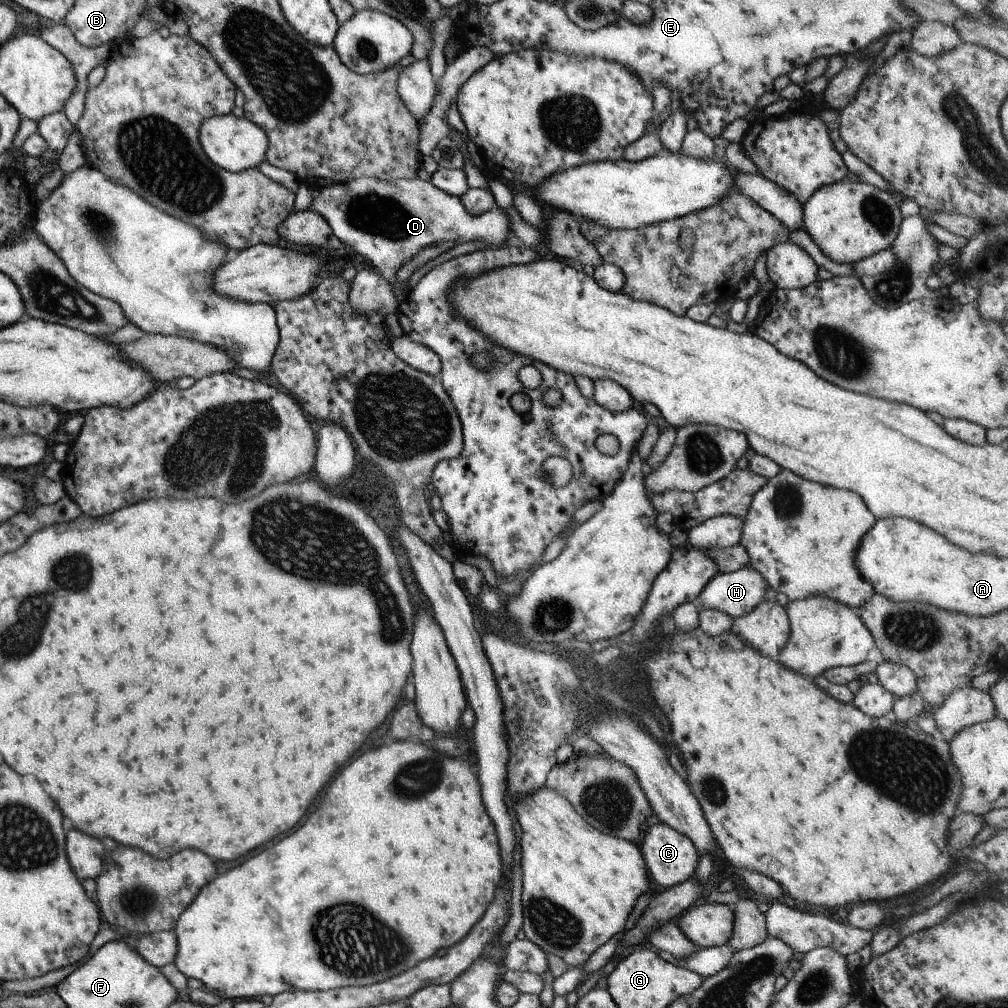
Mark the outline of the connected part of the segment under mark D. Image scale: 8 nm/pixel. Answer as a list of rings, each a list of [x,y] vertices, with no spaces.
[[[358,176],[342,183],[325,185],[320,189],[311,190],[310,195],[310,209],[325,219],[333,236],[369,260],[373,268],[377,268],[377,274],[388,283],[395,279],[396,270],[401,264],[409,261],[413,255],[422,253],[426,247],[436,247],[437,244],[447,241],[455,241],[458,244],[469,242],[469,240],[481,240],[487,248],[499,248],[499,244],[505,242],[507,234],[511,233],[509,222],[499,207],[493,206],[491,210],[479,216],[468,215],[460,203],[460,199],[435,188],[429,181],[422,181],[417,177],[377,180],[373,177]]]

